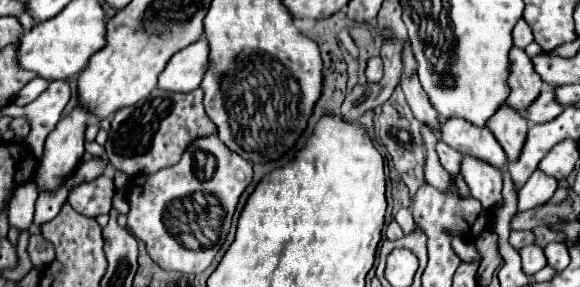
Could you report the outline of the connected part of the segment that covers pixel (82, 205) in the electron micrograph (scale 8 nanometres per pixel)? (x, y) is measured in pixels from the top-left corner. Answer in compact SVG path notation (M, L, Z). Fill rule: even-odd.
M98 176L92 182L84 182L74 188L68 196L70 206L88 218L96 218L100 214L108 214L112 208L114 196L114 182L108 176Z

